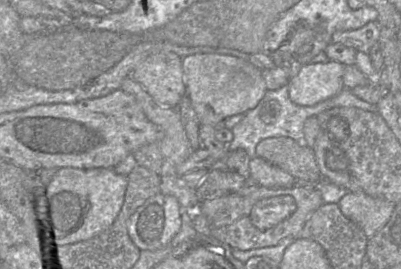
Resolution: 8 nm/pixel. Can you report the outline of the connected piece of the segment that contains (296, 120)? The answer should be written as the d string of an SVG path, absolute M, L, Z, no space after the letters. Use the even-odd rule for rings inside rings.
M288 84L276 89L266 91L261 101L251 110L245 114L235 114L226 117L220 124L232 129L233 138L227 145L227 154L237 149L243 149L247 152L250 158L256 156L257 144L265 138L269 137L289 137L294 139L300 145L307 145L303 132L304 121L313 116L317 116L323 111L335 107L355 107L365 111L377 112L377 106L365 102L355 96L352 89L343 89L337 95L319 102L313 106L300 106L293 103L289 96Z

